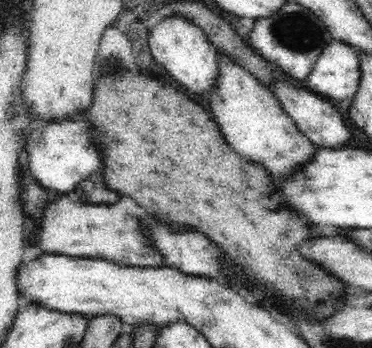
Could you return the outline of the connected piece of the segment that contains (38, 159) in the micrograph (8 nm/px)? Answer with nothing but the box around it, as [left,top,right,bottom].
[27,117,121,205]

